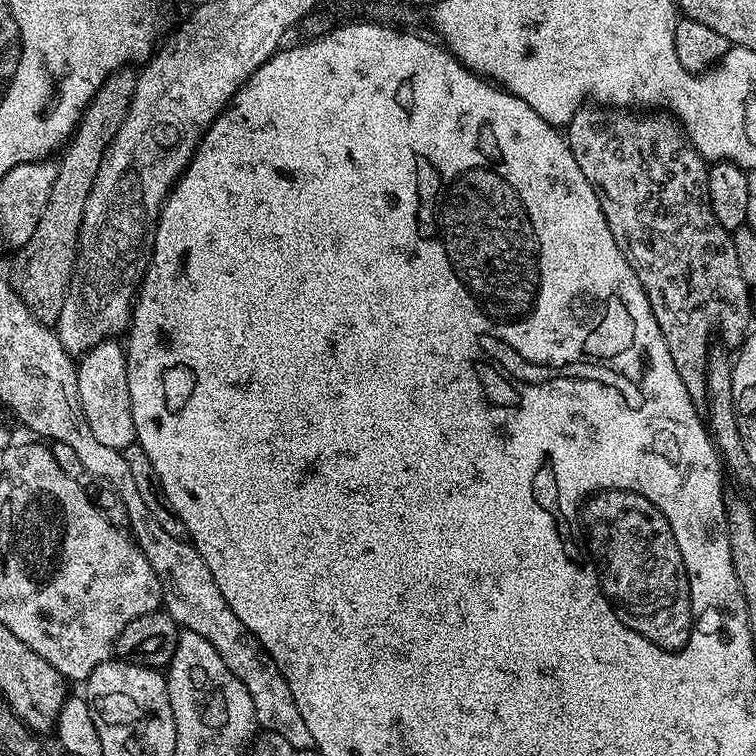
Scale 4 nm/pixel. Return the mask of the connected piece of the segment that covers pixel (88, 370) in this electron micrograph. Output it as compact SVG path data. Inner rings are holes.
M115 339L95 344L79 357L76 377L82 410L94 438L111 448L126 449L136 439L136 426L132 403L130 402L130 382L128 381L128 358L123 347L116 345Z

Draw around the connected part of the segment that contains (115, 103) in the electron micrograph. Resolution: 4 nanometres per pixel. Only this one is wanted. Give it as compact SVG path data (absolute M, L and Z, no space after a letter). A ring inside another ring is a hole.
M132 70L112 73L112 77L96 92L96 97L88 103L59 157L60 173L54 182L54 190L50 190L50 202L46 202L46 210L42 210L42 218L38 218L38 226L34 234L30 234L30 242L23 244L13 255L16 257L12 260L10 275L12 291L37 320L49 326L55 325L62 314L62 302L66 302L72 274L76 270L76 251L80 245L86 200L90 198L94 178L108 153L108 146L114 142L114 134L118 134L130 110L136 78L137 73Z

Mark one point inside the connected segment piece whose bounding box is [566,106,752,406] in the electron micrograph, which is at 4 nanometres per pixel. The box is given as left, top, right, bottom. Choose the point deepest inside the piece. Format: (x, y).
(652, 183)

